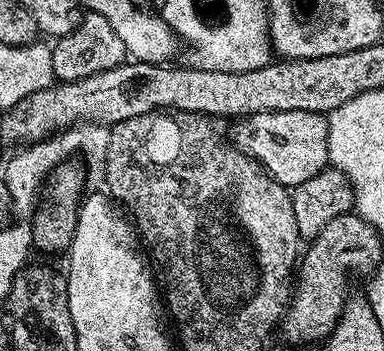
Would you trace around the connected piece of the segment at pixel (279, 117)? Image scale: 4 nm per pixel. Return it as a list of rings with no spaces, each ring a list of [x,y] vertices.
[[[263,112],[240,119],[241,131],[235,139],[242,154],[255,158],[265,173],[281,186],[296,188],[303,180],[311,180],[330,165],[329,123],[322,115],[311,112]]]

